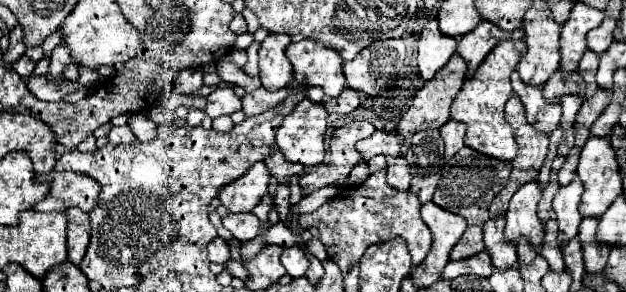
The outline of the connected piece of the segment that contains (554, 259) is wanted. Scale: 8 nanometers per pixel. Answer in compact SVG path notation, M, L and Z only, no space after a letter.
M548 220L544 228L546 228L546 236L544 236L540 254L548 260L550 270L564 270L564 256L562 256L562 248L558 242L558 222Z

